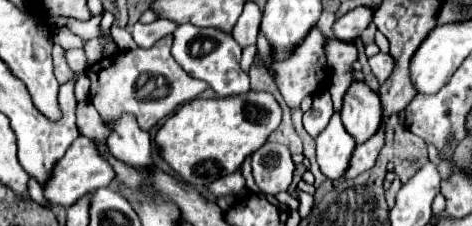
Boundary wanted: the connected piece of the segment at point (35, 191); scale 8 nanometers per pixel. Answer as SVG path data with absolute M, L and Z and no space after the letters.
M29 177L27 185L29 185L29 197L31 197L31 199L35 199L37 203L43 203L43 207L51 207L51 205L45 201L45 197L43 197L43 189L41 189L41 185L39 185L33 177Z

